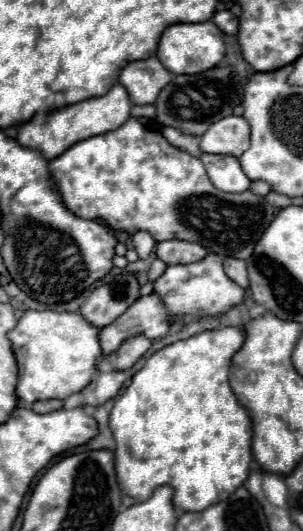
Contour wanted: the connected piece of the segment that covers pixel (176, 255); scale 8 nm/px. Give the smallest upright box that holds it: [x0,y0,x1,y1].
[156,241,208,265]

